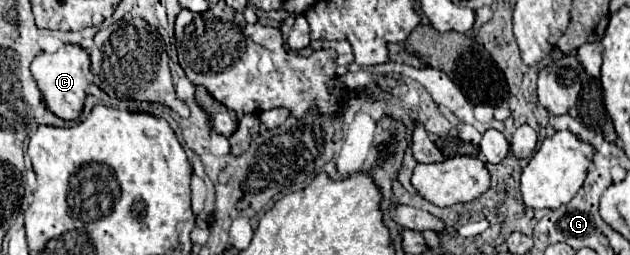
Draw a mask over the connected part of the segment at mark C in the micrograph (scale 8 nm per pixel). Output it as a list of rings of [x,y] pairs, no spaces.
[[[63,45],[55,53],[39,53],[31,63],[31,75],[37,83],[47,107],[61,119],[73,121],[83,111],[83,101],[87,97],[87,87],[93,81],[89,71],[89,55],[85,49],[77,45]]]

